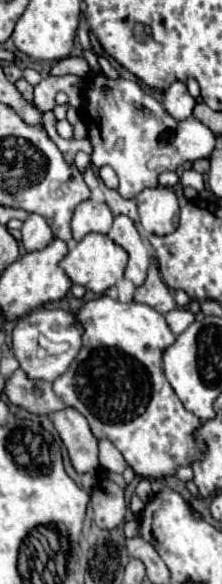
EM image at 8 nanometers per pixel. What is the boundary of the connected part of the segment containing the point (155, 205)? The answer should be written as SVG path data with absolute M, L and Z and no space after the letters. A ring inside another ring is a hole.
M146 188L136 196L136 206L140 214L140 224L148 234L166 236L176 230L180 208L172 188Z

